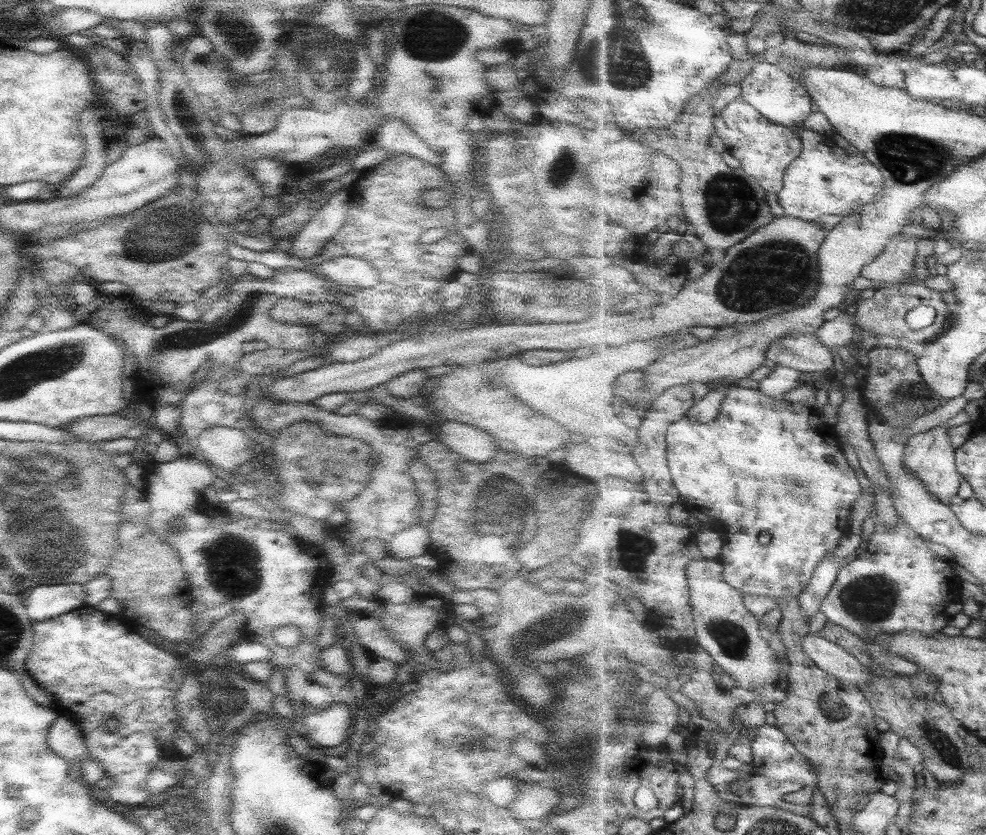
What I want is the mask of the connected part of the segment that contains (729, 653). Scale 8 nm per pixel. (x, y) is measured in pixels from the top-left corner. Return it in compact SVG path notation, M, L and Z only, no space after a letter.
M704 557L692 559L688 567L692 612L697 628L695 647L705 648L717 664L736 682L736 687L754 690L774 686L780 676L780 662L761 633L761 619L747 607L745 594L724 576L724 563Z

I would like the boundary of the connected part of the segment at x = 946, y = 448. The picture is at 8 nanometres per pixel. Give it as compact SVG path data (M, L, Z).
M943 424L940 427L930 430L930 432L921 433L908 440L906 451L906 465L916 478L929 488L929 491L939 498L944 504L952 505L959 500L961 484L965 476L958 469L957 449L952 444L950 437L951 427Z

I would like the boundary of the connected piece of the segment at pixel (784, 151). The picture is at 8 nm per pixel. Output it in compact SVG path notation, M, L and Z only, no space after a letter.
M742 98L729 104L715 118L715 134L723 139L727 150L739 159L741 168L753 176L767 191L779 193L784 188L786 170L802 154L802 138L795 128L772 122L759 109Z

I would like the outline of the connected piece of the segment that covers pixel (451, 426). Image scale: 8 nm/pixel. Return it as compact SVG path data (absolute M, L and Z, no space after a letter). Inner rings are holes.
M445 423L440 426L438 436L439 440L452 448L452 451L456 451L460 457L476 463L487 462L499 451L495 438L464 423Z

